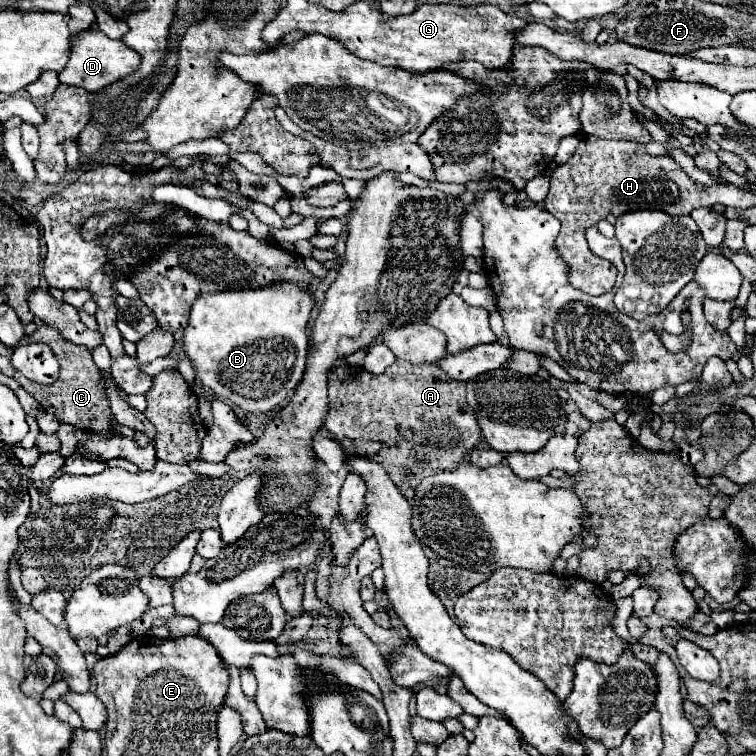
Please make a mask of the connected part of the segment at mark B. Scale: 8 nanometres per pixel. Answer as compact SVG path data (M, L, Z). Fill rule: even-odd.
M271 284L269 288L255 288L255 290L225 290L225 292L215 292L215 294L205 294L199 296L191 308L191 318L189 318L189 326L185 328L185 356L189 356L189 360L195 366L195 374L201 380L203 388L207 392L211 392L215 398L227 402L229 406L237 406L243 412L253 412L253 414L265 414L275 410L277 406L281 406L297 388L303 370L305 370L305 360L307 360L307 348L309 348L309 338L307 338L307 322L311 318L311 310L315 306L315 296L311 290L301 290L295 284Z

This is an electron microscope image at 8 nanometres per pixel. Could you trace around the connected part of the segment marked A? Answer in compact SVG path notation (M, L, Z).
M397 360L381 376L369 376L361 366L341 364L329 376L329 416L325 428L343 446L347 454L361 454L381 466L413 468L417 456L431 464L433 470L453 470L481 442L483 434L475 420L473 408L465 400L465 382L453 380L439 366L411 366Z

